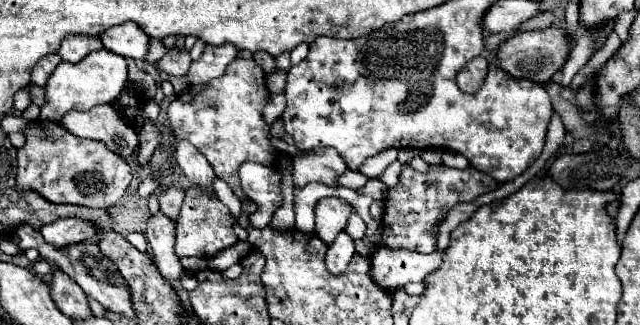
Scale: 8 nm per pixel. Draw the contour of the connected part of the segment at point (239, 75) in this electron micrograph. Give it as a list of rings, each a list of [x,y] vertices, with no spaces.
[[[233,60],[219,80],[191,86],[187,92],[175,96],[167,110],[173,142],[179,138],[193,142],[193,146],[213,166],[217,166],[221,180],[233,188],[243,204],[251,200],[241,188],[239,166],[243,162],[273,166],[275,162],[275,146],[269,140],[269,124],[263,118],[263,108],[267,102],[269,92],[265,88],[265,72],[255,64],[255,60]]]

